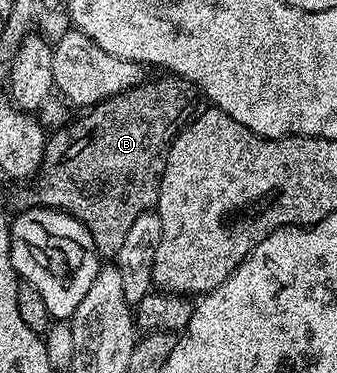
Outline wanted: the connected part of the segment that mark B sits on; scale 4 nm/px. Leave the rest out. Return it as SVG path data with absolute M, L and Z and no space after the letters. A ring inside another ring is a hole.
M150 76L138 85L132 85L127 91L92 106L86 112L89 113L86 117L81 117L78 121L70 120L54 128L45 142L39 174L41 193L45 196L44 204L56 206L79 218L91 235L93 248L102 258L109 257L105 259L116 258L131 223L141 213L156 206L169 148L177 134L193 120L199 109L199 91L186 77L161 76L165 77Z

